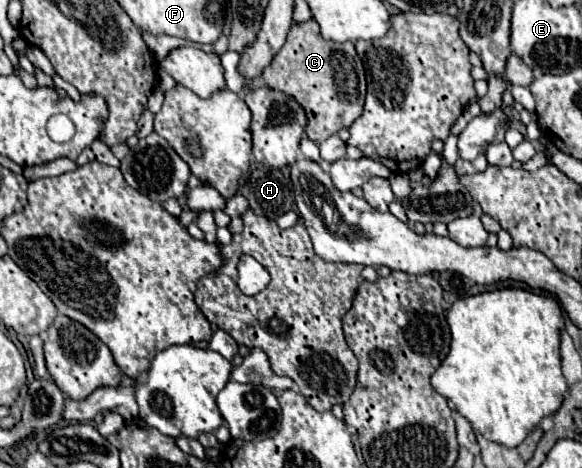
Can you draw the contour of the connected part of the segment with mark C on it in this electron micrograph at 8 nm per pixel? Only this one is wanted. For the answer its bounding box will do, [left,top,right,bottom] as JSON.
[262,19,366,141]

